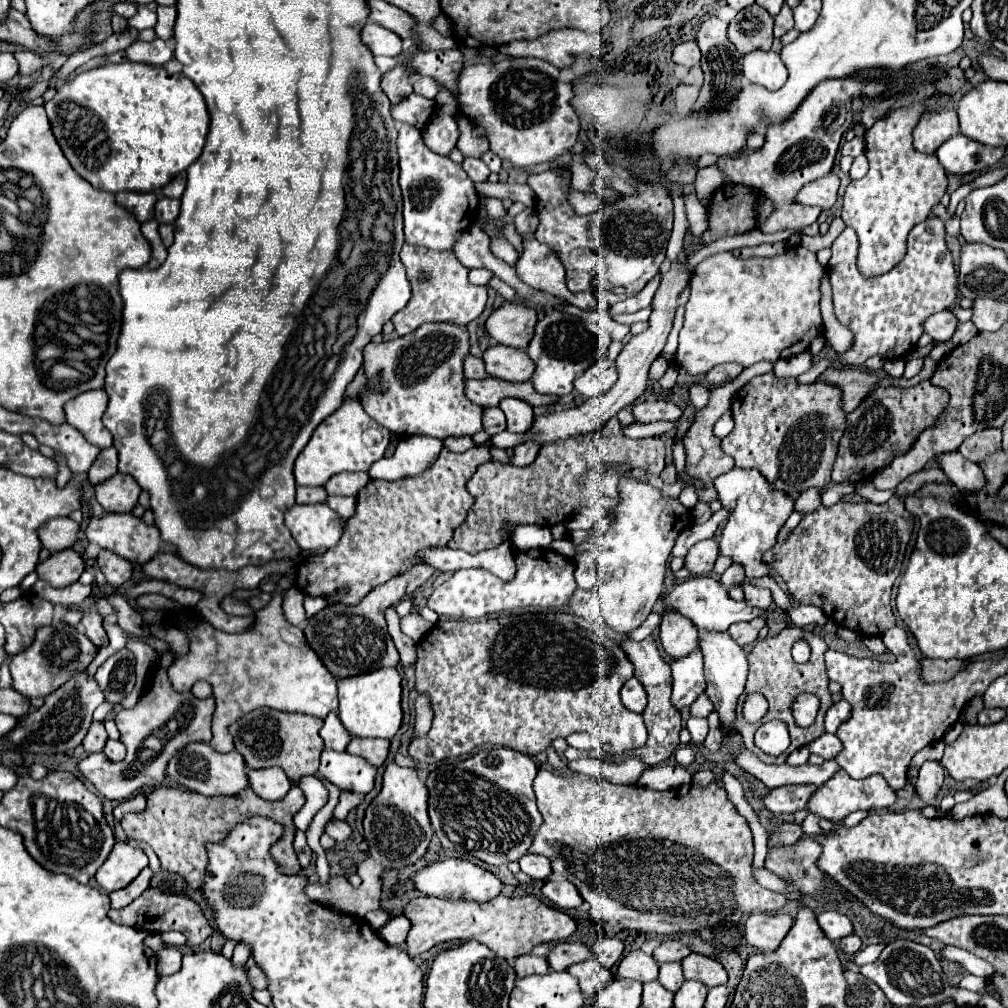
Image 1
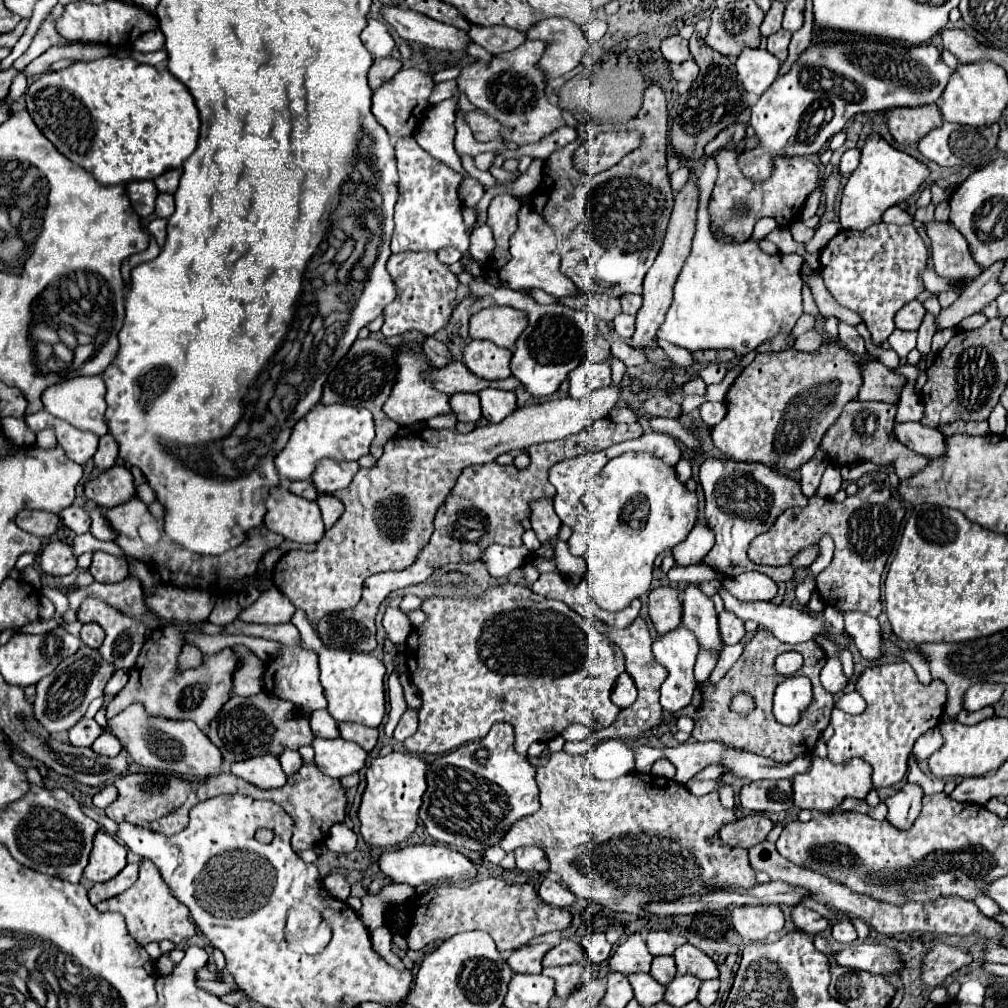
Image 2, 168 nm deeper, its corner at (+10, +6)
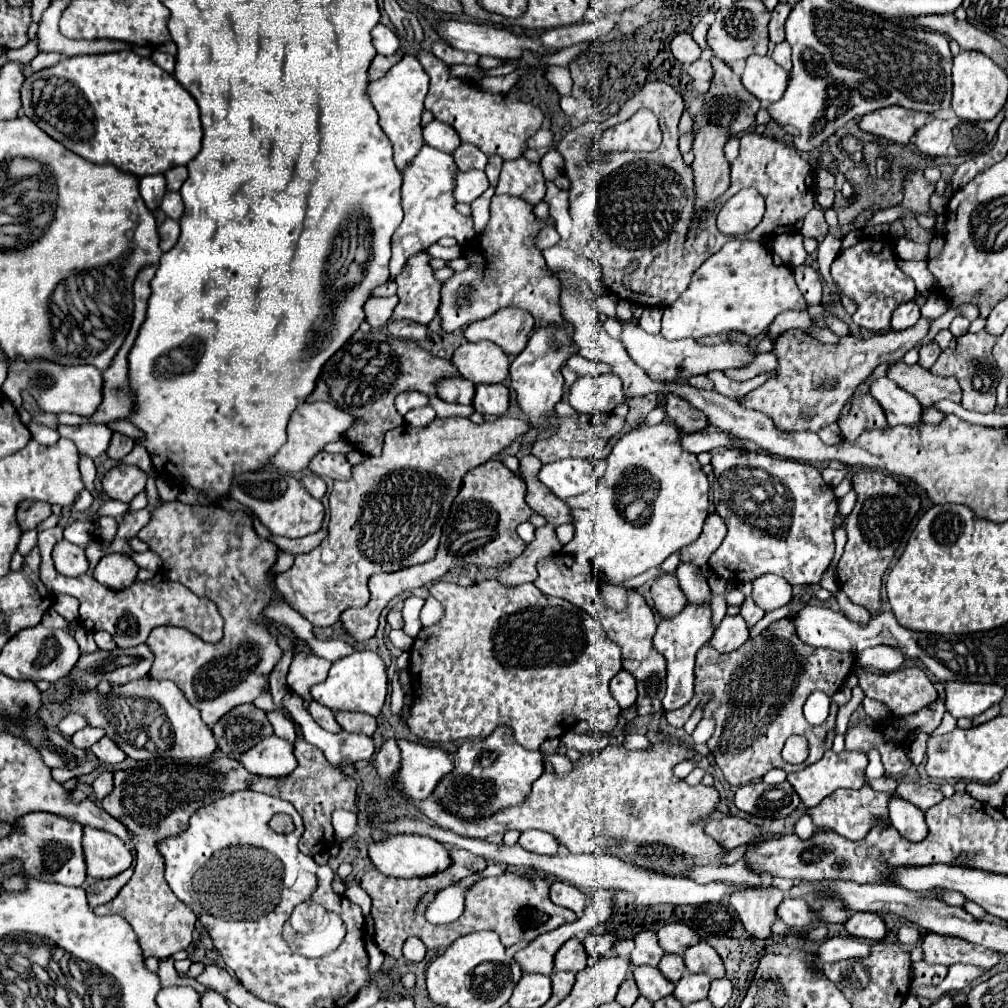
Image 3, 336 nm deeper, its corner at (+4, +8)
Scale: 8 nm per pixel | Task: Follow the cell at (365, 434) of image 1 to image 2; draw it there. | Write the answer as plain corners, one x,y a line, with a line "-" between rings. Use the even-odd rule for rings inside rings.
343,404
313,406
291,430
287,446
275,456
275,468
279,476
289,480
309,480
315,464
329,456
333,460
357,460
369,452
369,444
375,438
373,414
367,408
353,408

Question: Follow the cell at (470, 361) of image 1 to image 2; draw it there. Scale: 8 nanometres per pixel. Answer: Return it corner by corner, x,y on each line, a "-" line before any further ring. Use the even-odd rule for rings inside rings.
427,336
423,338
423,354
427,356
427,360
431,362
431,366
445,366
447,362
451,362
451,356
449,356
449,350
443,342
435,340
433,336

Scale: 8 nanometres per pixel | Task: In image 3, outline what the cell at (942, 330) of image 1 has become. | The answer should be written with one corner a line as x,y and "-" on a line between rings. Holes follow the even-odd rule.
905,302
901,304
895,312
893,312
893,318
891,318
891,328
893,330
905,330
909,326
913,326
917,320
921,318
921,312
919,312
919,306
917,302

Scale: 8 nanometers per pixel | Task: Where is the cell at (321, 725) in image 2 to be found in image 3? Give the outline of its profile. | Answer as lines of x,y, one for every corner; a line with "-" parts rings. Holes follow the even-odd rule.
311,702
311,704
309,704
309,712
311,712
313,720
315,720
321,728
325,728
327,732
333,732
333,734
341,732
341,726
339,726
337,720
335,720
335,712
329,710
327,706
323,706
323,704
319,704
319,702

